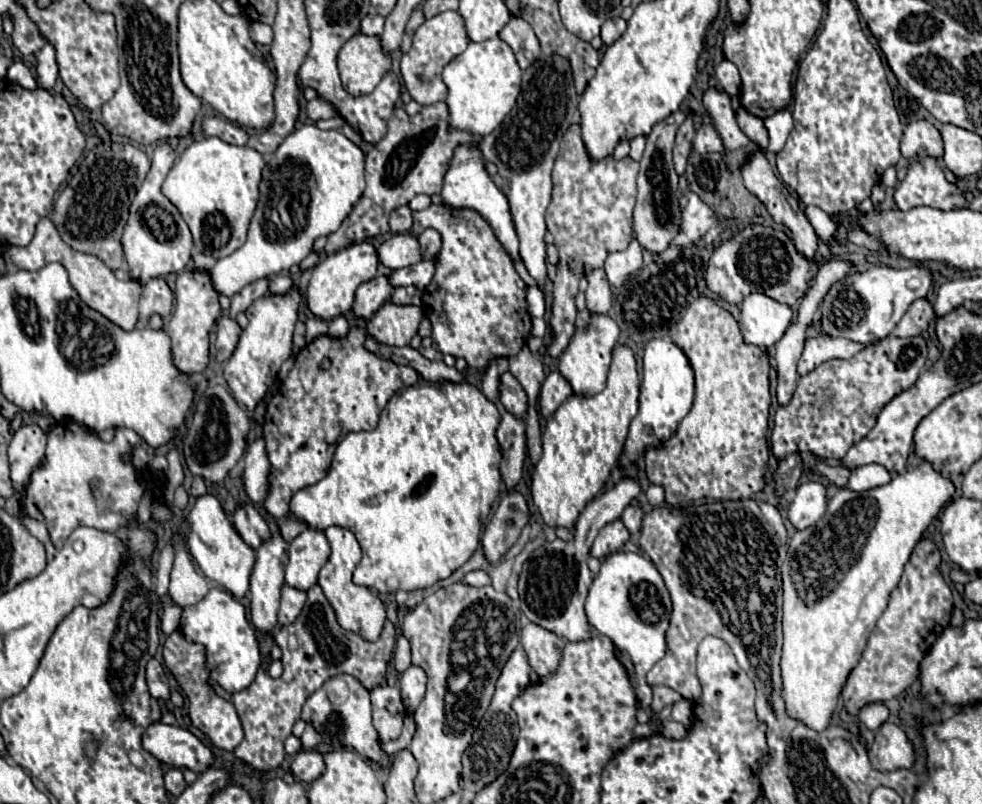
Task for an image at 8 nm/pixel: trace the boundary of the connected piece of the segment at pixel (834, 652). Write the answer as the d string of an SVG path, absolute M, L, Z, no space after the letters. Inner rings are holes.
M925 461L919 467L909 469L903 475L897 475L887 485L881 485L881 487L875 487L875 489L869 489L863 493L839 489L837 495L829 499L825 515L813 527L797 531L793 535L793 539L789 543L789 551L787 551L787 561L783 565L783 635L785 635L785 641L783 641L783 655L781 655L781 673L783 673L783 697L787 701L787 713L789 715L793 715L795 719L801 719L803 723L807 723L815 731L823 731L831 723L831 715L837 707L837 697L841 693L841 687L843 687L849 671L857 665L871 629L875 627L877 619L885 611L887 601L889 601L889 593L897 587L897 583L903 575L903 567L909 561L909 555L911 555L915 543L923 537L927 525L937 517L937 513L945 507L945 503L953 497L953 493L955 493L953 483L949 479L945 479L943 475L939 475L937 471L933 471L933 467Z

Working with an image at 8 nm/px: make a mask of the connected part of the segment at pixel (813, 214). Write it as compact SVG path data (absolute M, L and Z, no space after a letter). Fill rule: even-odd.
M807 205L803 211L805 211L807 219L811 221L811 225L815 227L815 233L819 235L819 239L829 241L833 231L835 231L835 225L831 223L831 217L825 211L821 211L819 207L813 207L813 205Z

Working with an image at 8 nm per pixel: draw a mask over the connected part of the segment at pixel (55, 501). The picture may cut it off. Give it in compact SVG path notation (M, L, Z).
M61 421L55 423L51 427L51 431L47 433L49 441L47 441L47 465L43 465L41 469L33 471L31 481L27 485L25 491L25 499L23 499L23 513L29 517L37 517L43 519L47 523L49 535L53 539L55 549L61 549L63 541L69 537L69 533L79 527L79 525L87 525L87 527L95 527L99 531L115 531L119 527L123 527L125 523L129 523L133 519L133 515L137 513L137 505L139 499L143 495L143 483L141 473L135 471L127 461L123 461L123 453L127 453L133 445L141 443L141 437L131 431L131 429L117 429L113 441L103 441L97 437L95 431L75 423L75 421Z

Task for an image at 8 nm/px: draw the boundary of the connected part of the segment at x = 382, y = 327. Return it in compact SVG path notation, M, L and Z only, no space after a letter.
M385 301L385 305L367 321L367 333L373 335L379 343L405 347L411 337L419 329L421 309L415 305L393 305Z

